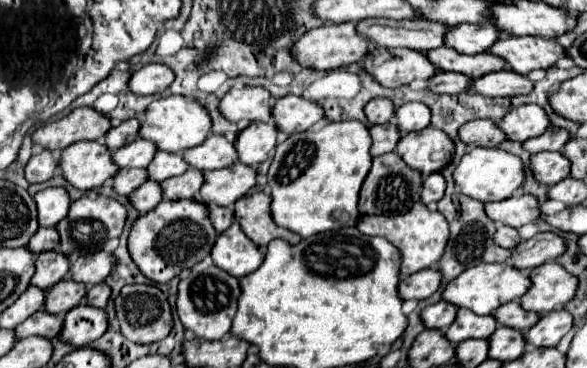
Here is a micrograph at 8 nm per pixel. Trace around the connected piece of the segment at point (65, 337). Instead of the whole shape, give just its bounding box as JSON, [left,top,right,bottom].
[59,304,107,348]

